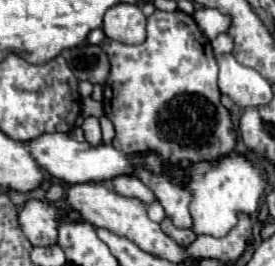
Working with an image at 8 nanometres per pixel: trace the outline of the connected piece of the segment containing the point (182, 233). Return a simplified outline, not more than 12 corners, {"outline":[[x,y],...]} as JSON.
{"outline":[[169,218],[161,222],[163,232],[179,244],[195,240],[191,228],[177,228]]}

